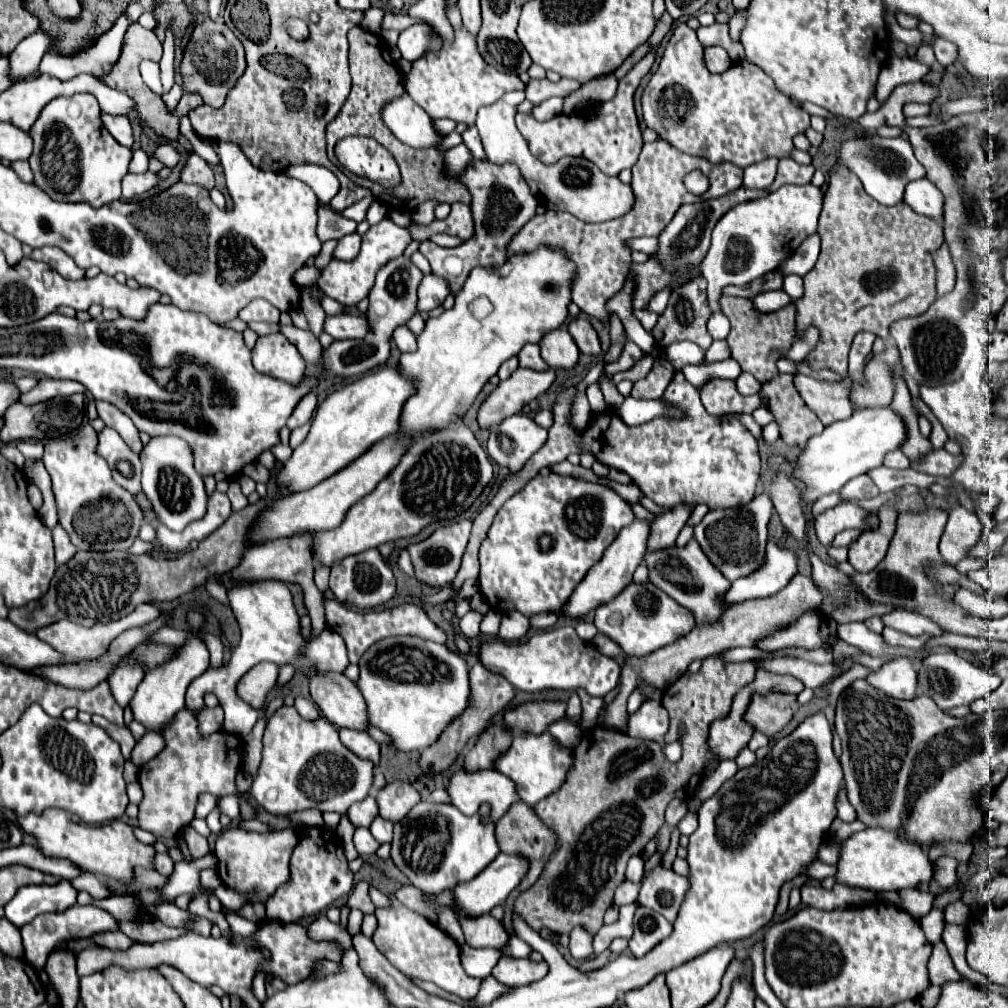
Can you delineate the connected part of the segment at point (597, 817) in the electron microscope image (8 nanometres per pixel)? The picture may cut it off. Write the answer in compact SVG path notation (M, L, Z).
M709 656L703 660L701 670L697 674L683 674L669 686L663 694L663 706L669 712L669 730L665 734L665 742L679 740L683 744L683 756L679 762L669 762L661 746L655 740L641 740L629 734L613 732L603 726L595 726L587 730L575 748L575 762L563 790L551 794L543 802L535 804L535 814L545 822L545 826L557 836L555 850L545 864L539 880L525 890L515 900L515 914L519 914L533 930L551 928L555 934L569 934L575 926L585 928L589 934L597 934L603 926L605 910L613 904L615 888L625 880L625 868L631 856L643 852L645 844L655 836L655 830L665 822L663 812L673 798L693 798L695 790L703 778L703 770L713 760L709 750L705 748L709 724L717 718L723 718L731 710L733 696L751 684L751 664L737 662L725 664L719 656Z

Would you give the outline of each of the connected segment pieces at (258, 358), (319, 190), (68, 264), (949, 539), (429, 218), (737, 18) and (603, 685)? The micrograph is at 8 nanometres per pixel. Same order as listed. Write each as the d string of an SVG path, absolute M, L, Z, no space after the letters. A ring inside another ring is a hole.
M283 334L259 336L253 348L253 366L257 372L289 382L293 386L303 380L307 370L299 350L287 342Z
M315 164L291 166L291 170L287 170L287 174L303 180L317 194L321 204L329 204L331 198L339 190L339 180L335 178L335 174L329 168L323 168L323 166L315 166Z
M45 246L45 248L35 248L33 254L31 254L33 260L43 260L49 264L49 268L57 270L63 278L67 280L81 280L83 278L83 270L79 270L79 266L75 266L75 262L63 254L63 250L59 248L51 248L51 246Z
M951 501L951 514L948 515L939 550L949 564L957 564L963 560L973 546L981 540L981 520L975 514L967 514L967 510Z
M433 200L433 202L425 202L425 204L421 204L421 206L413 212L413 220L419 222L419 224L433 222L433 220L435 220L435 216L433 216L433 206L435 206L435 204L437 204L435 200Z
M734 14L729 21L728 25L730 26L730 36L733 40L739 42L739 36L741 30L745 25L745 14Z
M573 626L541 630L525 642L503 644L499 640L487 642L481 648L481 662L503 674L517 690L543 692L543 690L585 690L589 696L605 696L615 688L621 666L615 658L601 654L593 642L585 642L577 636Z

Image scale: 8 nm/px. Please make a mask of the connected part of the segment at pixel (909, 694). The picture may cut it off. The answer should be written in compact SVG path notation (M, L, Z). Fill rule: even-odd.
M893 658L867 676L867 682L893 698L915 698L917 666L905 658Z

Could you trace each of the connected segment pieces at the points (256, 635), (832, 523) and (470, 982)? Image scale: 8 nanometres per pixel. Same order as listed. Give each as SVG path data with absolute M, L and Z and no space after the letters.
M271 580L255 582L255 584L237 584L235 588L231 588L231 592L227 592L227 596L229 596L231 610L241 628L241 642L231 652L231 660L227 664L205 670L199 678L195 678L189 684L187 708L199 710L203 706L203 696L207 692L213 692L225 710L225 730L229 734L247 736L253 730L259 714L255 708L251 708L249 704L245 704L243 700L237 698L235 684L249 668L253 668L259 662L273 662L277 666L291 664L295 668L295 672L299 672L303 676L321 676L327 672L343 674L345 668L349 666L349 658L347 658L345 642L337 632L325 628L319 636L315 636L311 640L301 634L299 614L295 610L293 596L291 596L287 584L271 582Z
M843 502L843 504L837 504L835 508L827 508L823 514L815 518L817 538L821 544L829 546L833 536L841 530L849 530L849 528L855 528L861 532L873 530L869 524L869 516L871 516L869 510L853 502Z
M393 900L391 908L377 908L377 930L373 942L379 952L407 978L419 978L437 984L439 988L459 996L461 1000L473 1000L479 994L481 980L469 978L459 962L459 946L447 934L443 934L435 924L427 922L421 914L405 908Z

